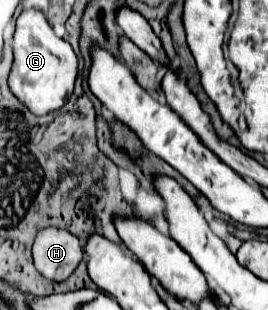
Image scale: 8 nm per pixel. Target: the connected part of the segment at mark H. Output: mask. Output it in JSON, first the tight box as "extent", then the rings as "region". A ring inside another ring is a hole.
{"extent":[33,229,83,281],"region":[[[43,229],[35,239],[33,259],[45,279],[67,281],[83,259],[83,245],[63,229]]]}

